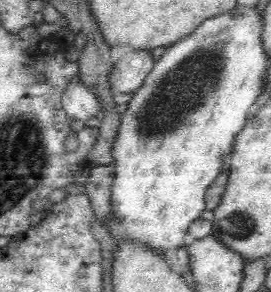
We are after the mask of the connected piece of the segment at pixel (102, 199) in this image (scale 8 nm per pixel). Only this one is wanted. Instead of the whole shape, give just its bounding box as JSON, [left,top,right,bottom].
[84,165,114,227]

